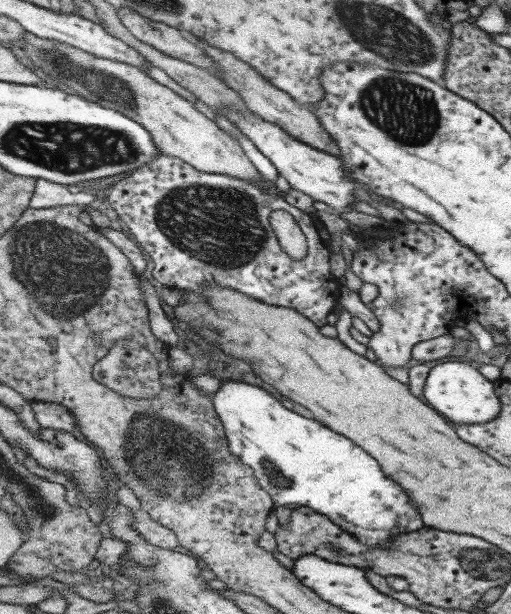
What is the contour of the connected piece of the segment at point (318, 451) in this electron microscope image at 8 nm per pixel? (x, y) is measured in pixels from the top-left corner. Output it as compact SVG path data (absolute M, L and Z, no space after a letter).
M223 379L222 386L214 393L214 406L224 423L230 450L245 465L254 469L258 482L274 498L275 508L289 503L312 507L315 511L328 515L344 530L356 535L360 542L375 547L390 547L390 541L395 536L423 527L423 519L413 507L409 495L405 495L405 491L395 481L387 481L387 475L369 453L365 453L351 439L337 435L323 423L301 417L299 413L287 409L281 400L273 397L267 389L245 381Z

